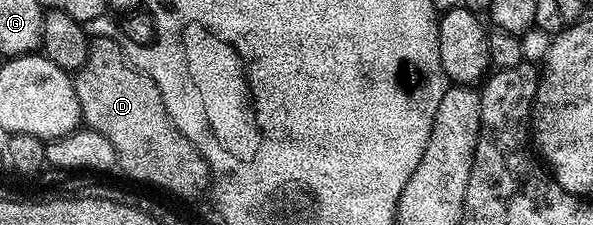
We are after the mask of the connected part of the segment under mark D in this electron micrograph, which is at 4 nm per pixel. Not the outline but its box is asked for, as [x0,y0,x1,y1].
[74,36,211,200]

